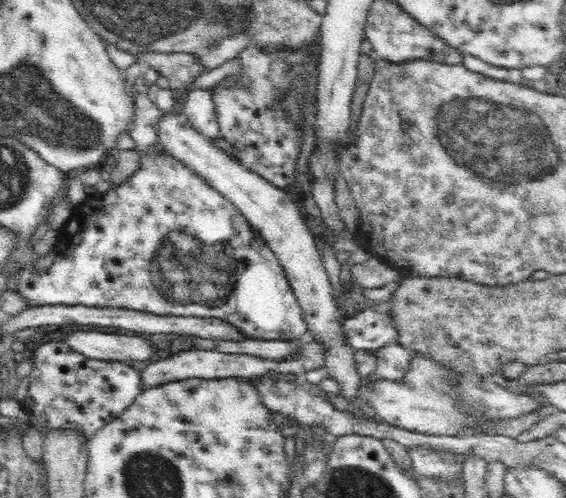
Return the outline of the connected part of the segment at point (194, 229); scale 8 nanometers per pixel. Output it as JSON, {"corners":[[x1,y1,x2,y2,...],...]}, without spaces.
{"corners":[[143,74,135,83,135,116,129,125,129,134,134,140,138,155,138,165,130,177,120,183,113,182,112,187,100,197,90,197,88,204,84,200,76,204,68,222,59,230,59,242,51,249,53,263,48,271,37,271,34,268,22,270,17,281,16,294,28,306,44,305,89,305,90,307,123,307,139,313,152,313,154,315,174,315,175,317,198,317,199,319,220,319,230,323,238,329,243,338,262,339,266,341,292,341,299,340,307,332,304,322,304,311,298,303,292,286,286,277,283,265,270,249,267,242,251,226,251,223,237,210,237,207,224,197,206,178,198,175,189,165,182,163,177,157,165,150,156,149,157,137,155,126,158,117,163,113,146,97,148,87,143,81]]}

